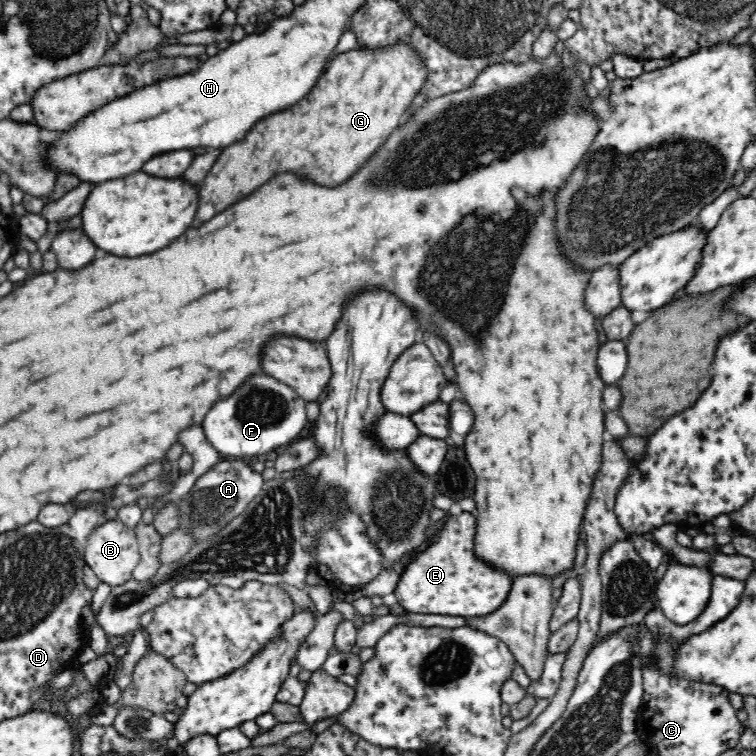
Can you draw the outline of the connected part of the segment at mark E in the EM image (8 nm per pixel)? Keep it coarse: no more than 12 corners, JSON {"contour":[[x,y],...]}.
{"contour":[[476,514],[452,515],[394,593],[408,613],[484,616],[512,576],[474,554]]}

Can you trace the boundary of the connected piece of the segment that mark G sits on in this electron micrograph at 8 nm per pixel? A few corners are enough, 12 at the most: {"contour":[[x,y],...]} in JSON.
{"contour":[[408,43],[336,54],[221,149],[196,220],[292,170],[336,188],[426,82]]}

